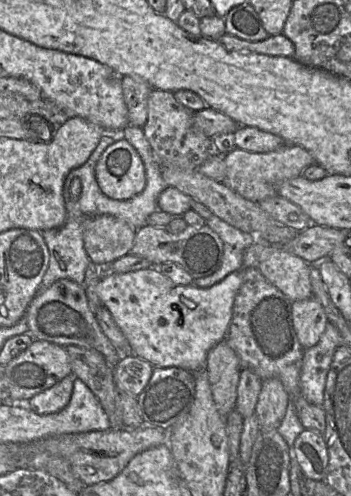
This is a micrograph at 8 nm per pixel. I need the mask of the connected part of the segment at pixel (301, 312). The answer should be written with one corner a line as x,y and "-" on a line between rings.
311,297
294,301
291,312
297,338
303,349
309,349
319,341
328,323
324,308

